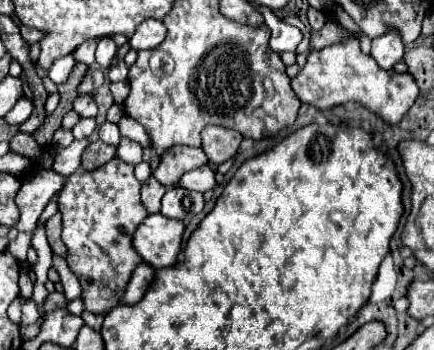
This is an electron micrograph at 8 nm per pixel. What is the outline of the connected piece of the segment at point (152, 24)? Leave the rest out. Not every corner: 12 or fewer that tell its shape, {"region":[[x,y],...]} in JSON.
{"region":[[148,18],[132,34],[134,50],[152,50],[166,38],[162,20]]}

